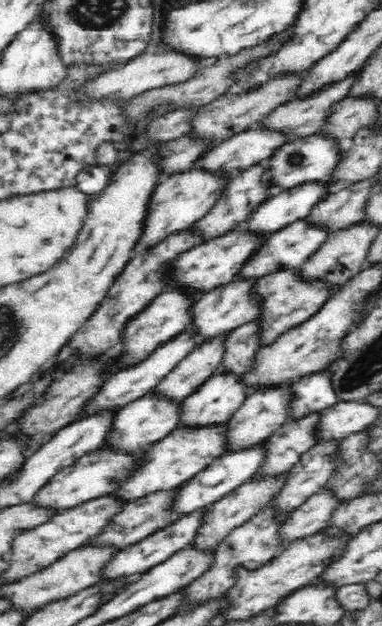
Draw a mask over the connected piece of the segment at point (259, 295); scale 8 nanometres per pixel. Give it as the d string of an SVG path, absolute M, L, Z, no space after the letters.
M296 270L270 272L266 276L255 279L250 286L248 297L258 307L258 343L267 346L290 328L301 324L314 315L333 289L323 283L305 283L299 279Z

